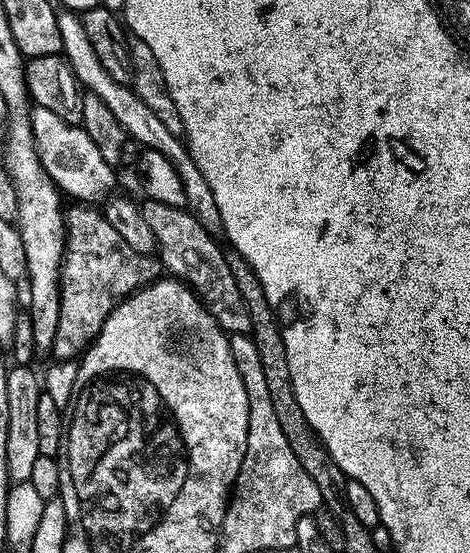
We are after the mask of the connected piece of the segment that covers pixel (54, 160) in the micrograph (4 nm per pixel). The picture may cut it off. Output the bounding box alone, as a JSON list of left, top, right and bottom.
[32,108,117,206]

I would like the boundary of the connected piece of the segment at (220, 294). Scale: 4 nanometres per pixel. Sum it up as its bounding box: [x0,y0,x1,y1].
[143,202,252,335]

